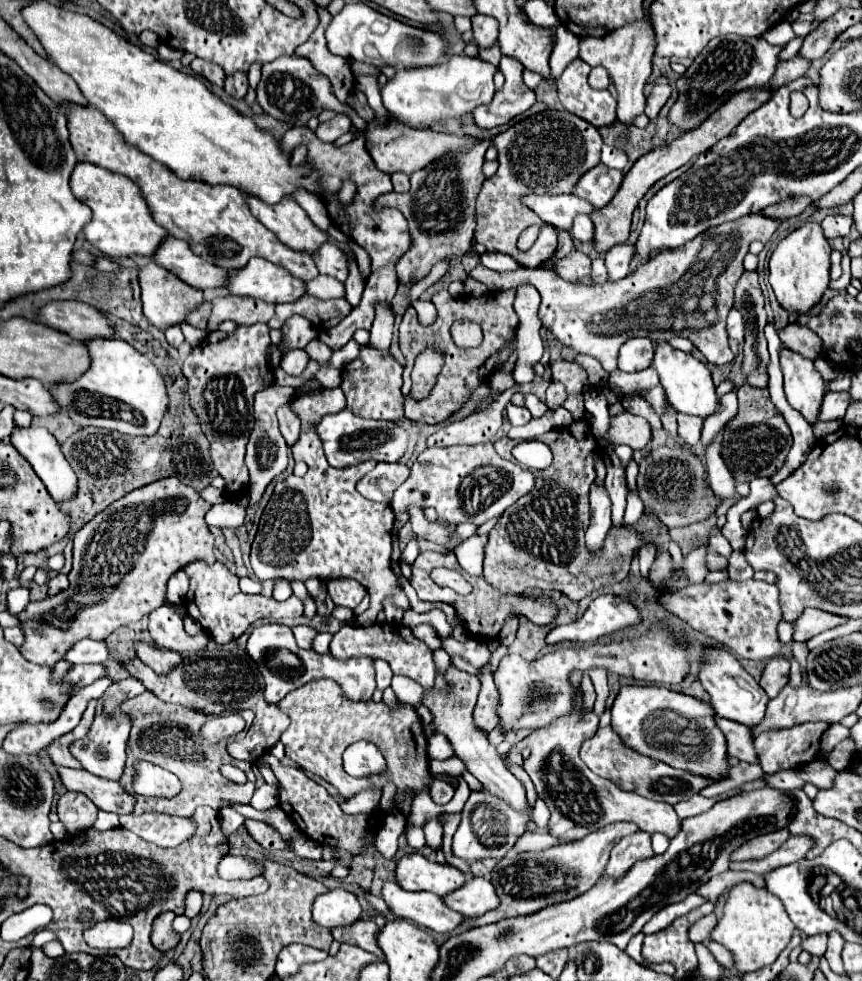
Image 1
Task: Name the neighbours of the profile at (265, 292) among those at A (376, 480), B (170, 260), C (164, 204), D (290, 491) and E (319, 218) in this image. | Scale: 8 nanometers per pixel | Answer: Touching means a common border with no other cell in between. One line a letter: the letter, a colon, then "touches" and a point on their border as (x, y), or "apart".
A: apart
B: touches (227, 279)
C: touches (271, 262)
D: apart
E: apart

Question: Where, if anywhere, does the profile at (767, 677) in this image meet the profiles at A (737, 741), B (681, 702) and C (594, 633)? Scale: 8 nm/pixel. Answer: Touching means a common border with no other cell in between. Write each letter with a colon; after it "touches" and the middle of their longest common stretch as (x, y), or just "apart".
A: apart
B: apart
C: apart

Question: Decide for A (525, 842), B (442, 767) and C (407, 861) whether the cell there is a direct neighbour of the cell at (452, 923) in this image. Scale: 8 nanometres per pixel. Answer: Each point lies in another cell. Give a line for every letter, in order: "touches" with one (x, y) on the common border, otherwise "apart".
A: apart
B: apart
C: touches (419, 891)

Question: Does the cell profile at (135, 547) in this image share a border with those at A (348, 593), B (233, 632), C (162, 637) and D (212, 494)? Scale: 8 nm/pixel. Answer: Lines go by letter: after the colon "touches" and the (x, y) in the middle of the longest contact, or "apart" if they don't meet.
A: apart
B: touches (200, 559)
C: touches (158, 608)
D: touches (204, 499)

